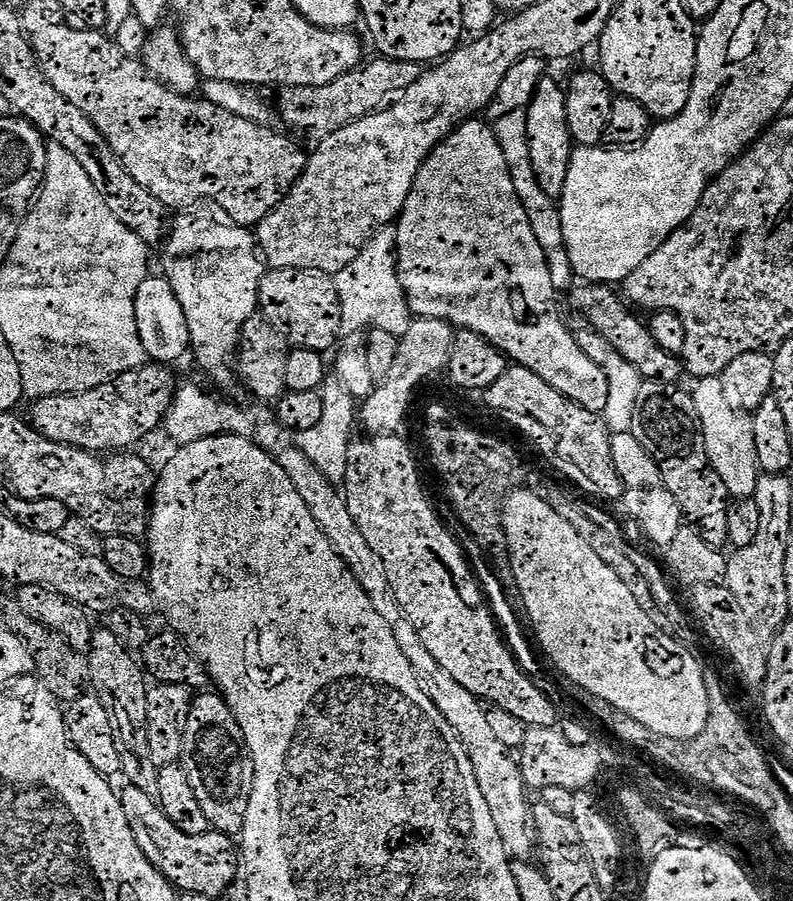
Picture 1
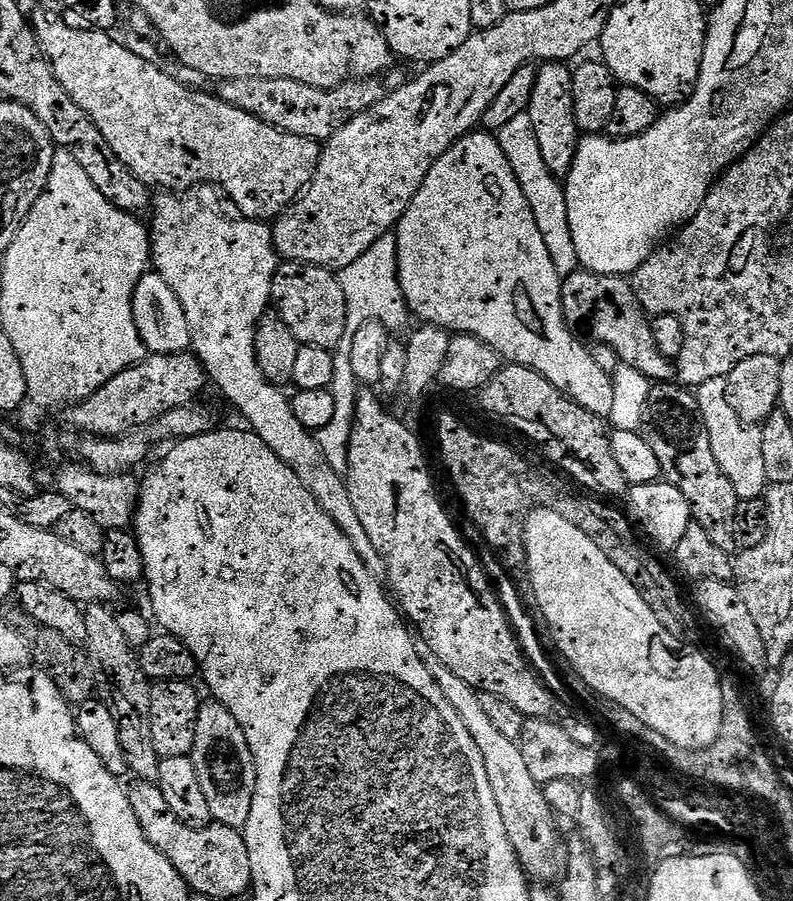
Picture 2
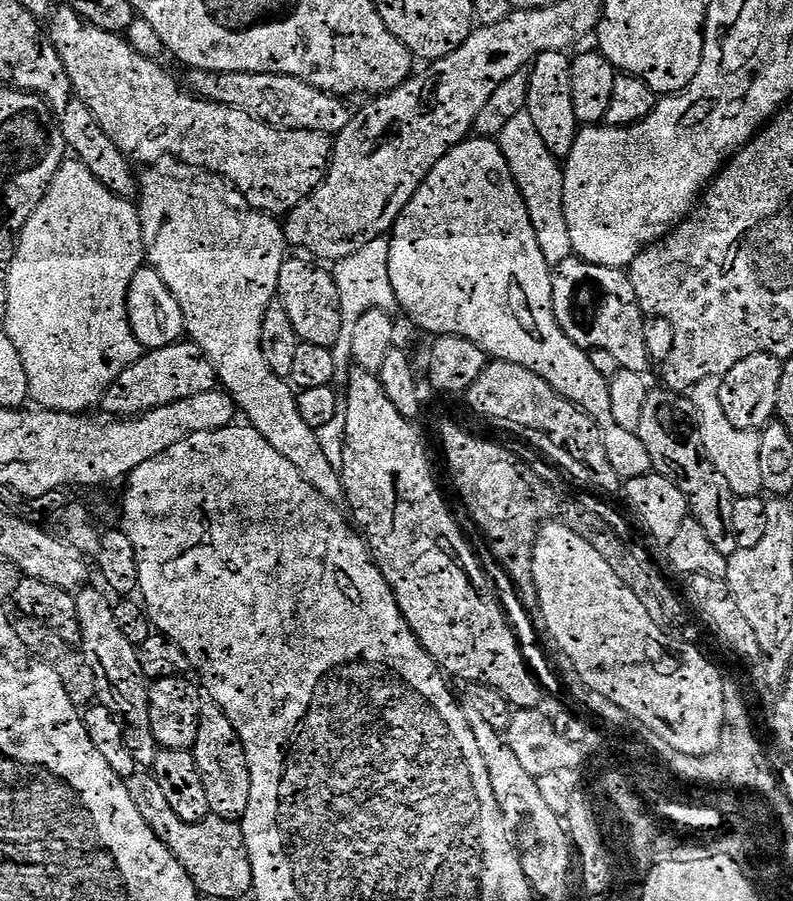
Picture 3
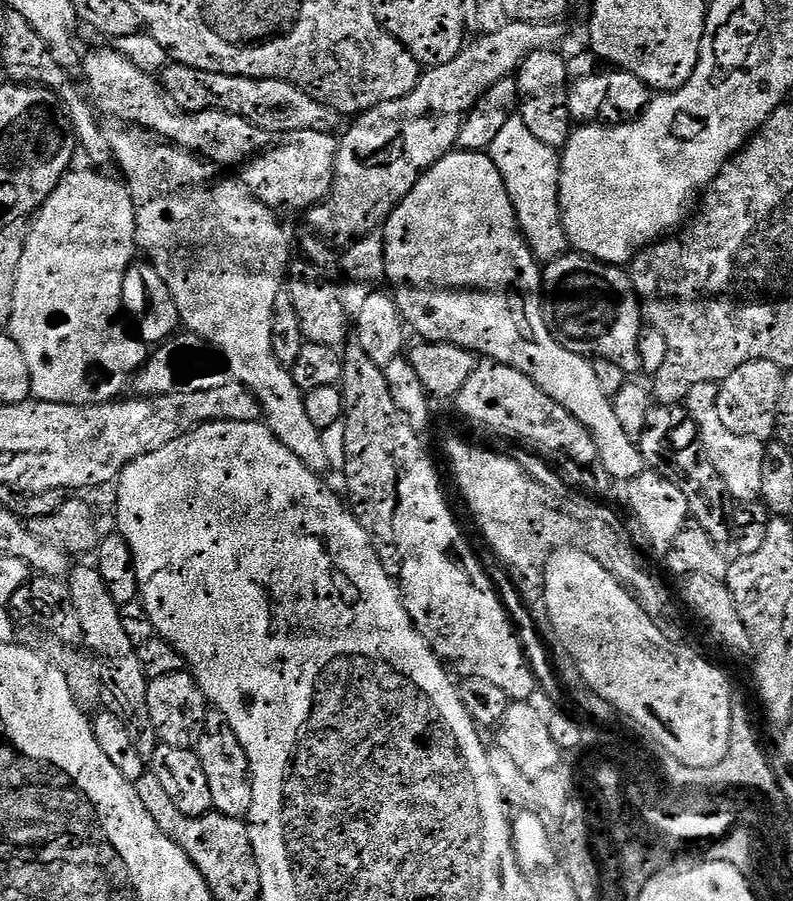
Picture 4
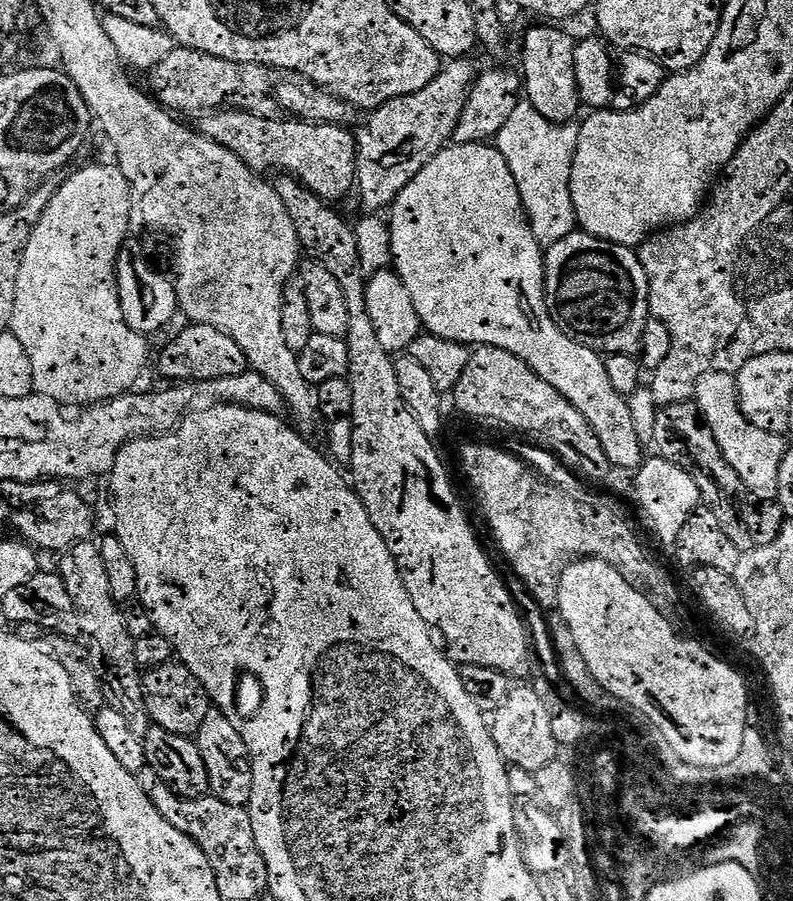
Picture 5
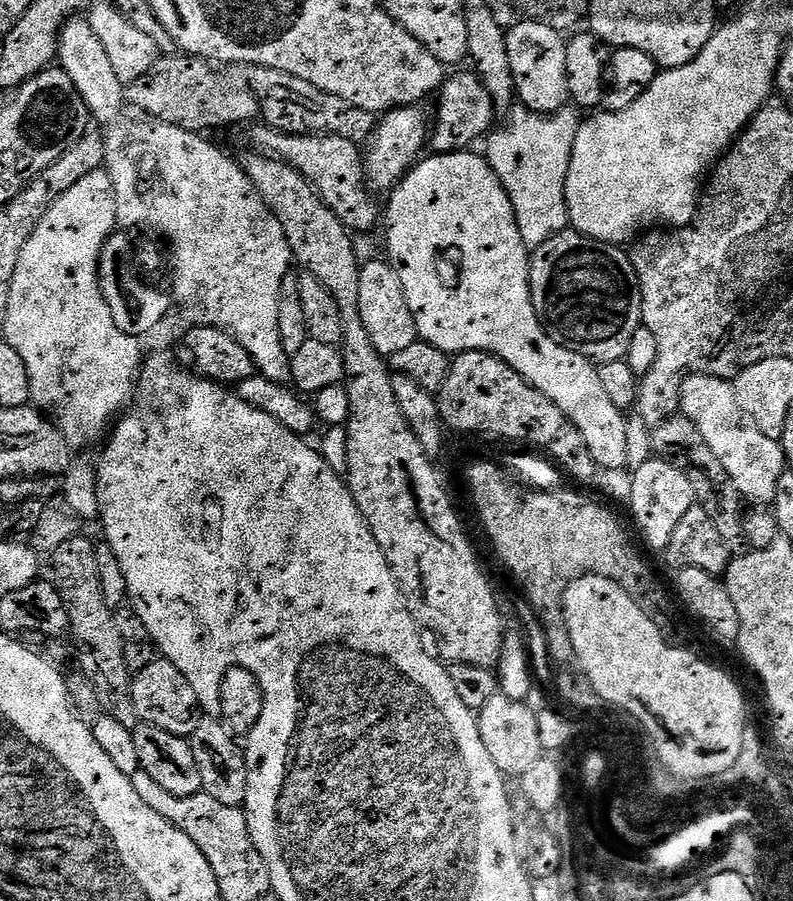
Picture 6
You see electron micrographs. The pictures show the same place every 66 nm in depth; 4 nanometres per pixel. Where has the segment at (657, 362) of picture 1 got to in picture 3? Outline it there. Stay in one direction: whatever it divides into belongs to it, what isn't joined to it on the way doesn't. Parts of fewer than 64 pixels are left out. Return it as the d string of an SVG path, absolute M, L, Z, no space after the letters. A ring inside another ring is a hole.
M573 258L552 268L552 309L558 326L578 347L589 353L606 350L614 354L620 367L644 376L654 361L646 350L644 311L632 285L631 275L619 268L607 268Z

